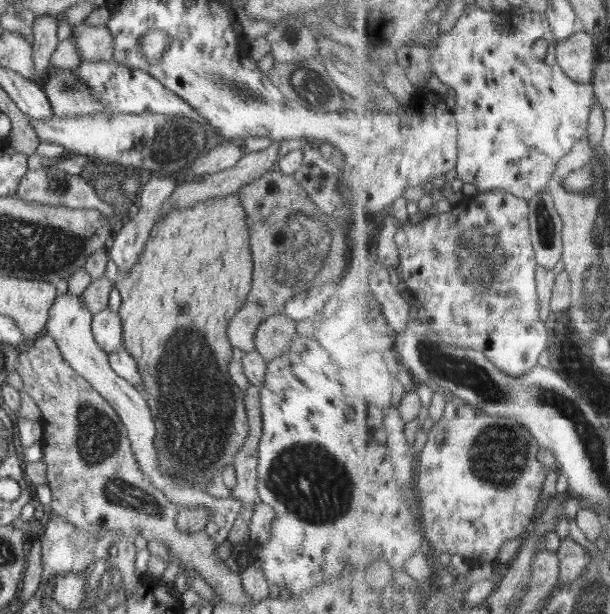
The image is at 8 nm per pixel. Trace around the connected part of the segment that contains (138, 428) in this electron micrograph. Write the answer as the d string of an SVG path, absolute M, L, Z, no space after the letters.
M57 293L55 301L49 310L49 319L44 334L53 339L66 362L81 377L84 377L93 386L93 389L101 394L101 397L107 400L109 405L117 412L125 429L128 431L131 451L135 454L135 459L138 461L143 476L157 490L162 491L166 499L177 505L179 509L183 507L195 509L200 505L206 507L208 520L204 529L217 546L223 543L243 506L242 502L231 497L228 499L215 499L215 497L205 493L203 489L199 489L197 484L174 475L165 475L165 472L161 471L159 455L157 455L157 449L155 449L155 423L153 423L146 396L132 383L129 383L113 371L108 360L108 354L101 350L101 347L93 338L92 313L86 308L82 295L73 296L69 293L58 295Z

